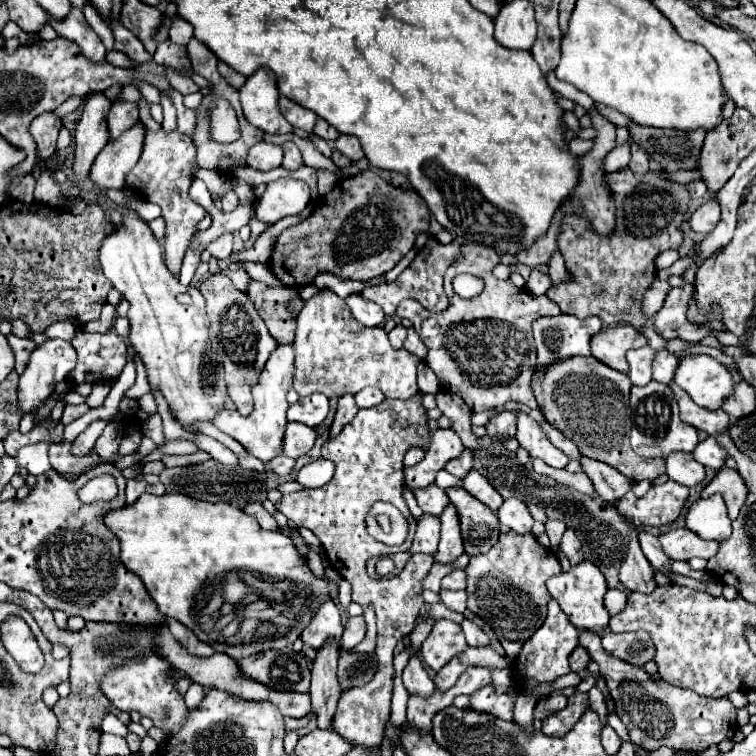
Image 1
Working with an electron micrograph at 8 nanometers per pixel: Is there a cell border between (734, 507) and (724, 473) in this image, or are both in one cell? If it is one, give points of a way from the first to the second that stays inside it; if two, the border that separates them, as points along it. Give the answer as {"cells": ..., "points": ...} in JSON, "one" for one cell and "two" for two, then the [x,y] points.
{"cells":"one","points":[[729,490]]}

